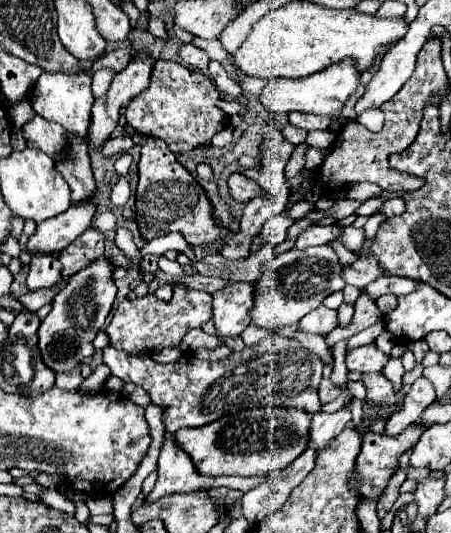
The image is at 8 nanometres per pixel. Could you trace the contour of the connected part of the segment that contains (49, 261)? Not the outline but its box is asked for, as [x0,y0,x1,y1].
[27,254,61,290]

